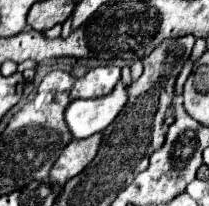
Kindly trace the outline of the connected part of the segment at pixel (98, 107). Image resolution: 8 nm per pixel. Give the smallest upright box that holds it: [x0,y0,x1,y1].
[64,80,126,138]

